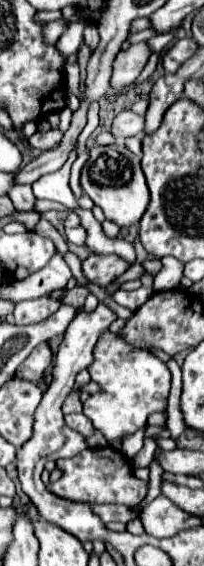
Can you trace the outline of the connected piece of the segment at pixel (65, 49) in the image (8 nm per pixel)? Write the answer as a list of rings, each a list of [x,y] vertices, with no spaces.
[[[70,23],[68,29],[64,31],[64,35],[58,39],[56,47],[58,47],[64,55],[70,55],[70,53],[78,51],[80,41],[82,41],[82,31],[84,31],[84,25],[82,25],[82,23]]]

